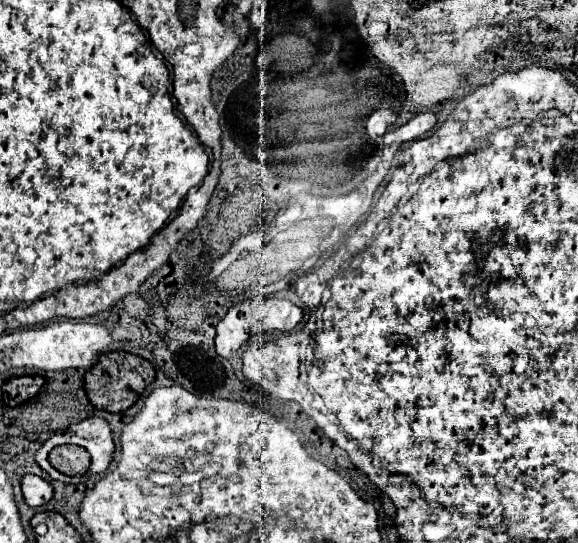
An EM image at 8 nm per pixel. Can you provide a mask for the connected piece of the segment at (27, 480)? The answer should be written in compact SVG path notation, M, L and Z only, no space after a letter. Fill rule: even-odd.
M26 474L20 480L20 488L22 488L24 502L32 508L46 504L52 498L52 492L54 492L52 486L46 480L42 480L40 476L34 476L34 474Z

